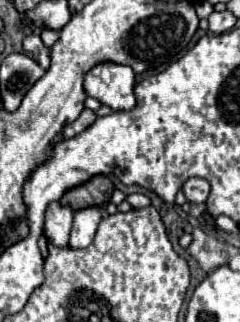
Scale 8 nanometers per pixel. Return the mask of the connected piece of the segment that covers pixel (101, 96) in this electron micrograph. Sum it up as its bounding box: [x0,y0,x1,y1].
[84,63,136,111]

